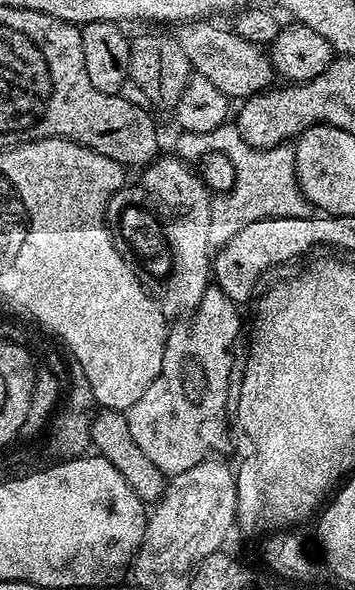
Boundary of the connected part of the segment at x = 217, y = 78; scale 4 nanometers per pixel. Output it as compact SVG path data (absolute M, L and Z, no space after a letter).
M206 19L187 20L175 30L174 38L185 49L191 68L197 74L207 77L216 89L231 99L247 99L267 90L274 81L269 56L257 44L244 41L233 30L222 29L212 23Z

